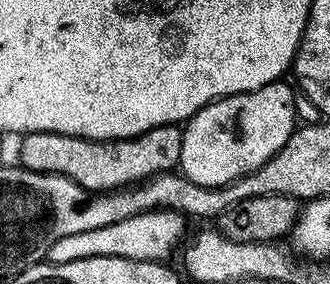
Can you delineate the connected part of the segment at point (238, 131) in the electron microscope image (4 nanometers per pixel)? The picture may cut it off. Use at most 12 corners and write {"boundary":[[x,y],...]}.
{"boundary":[[285,82],[221,96],[183,125],[179,171],[218,188],[298,127]]}

